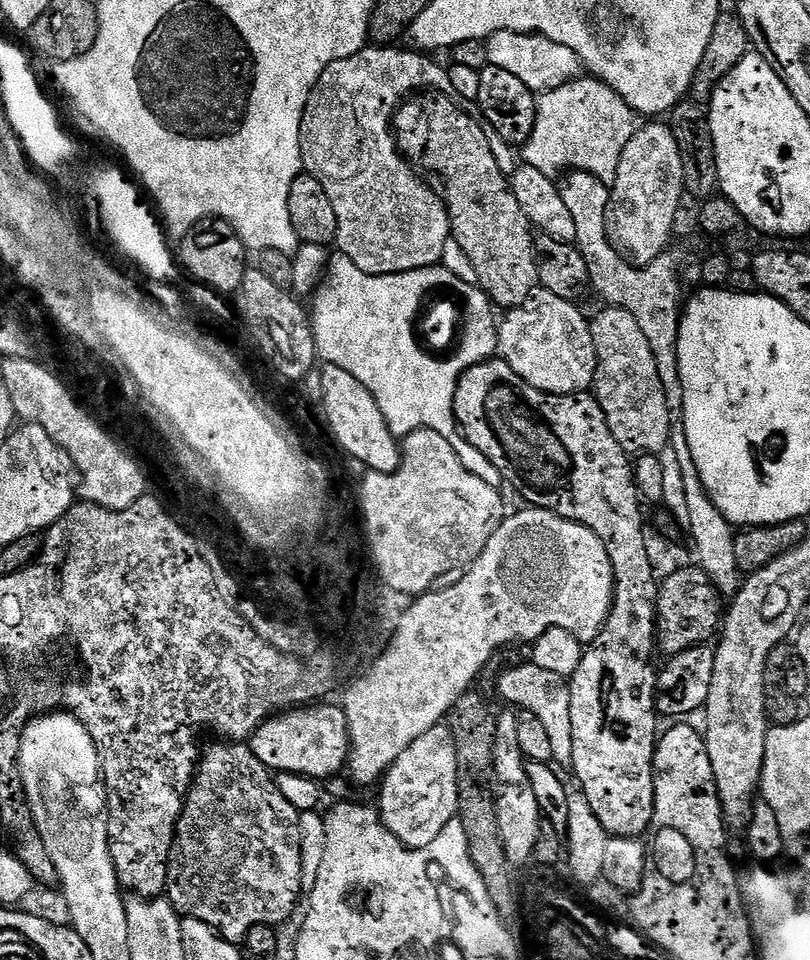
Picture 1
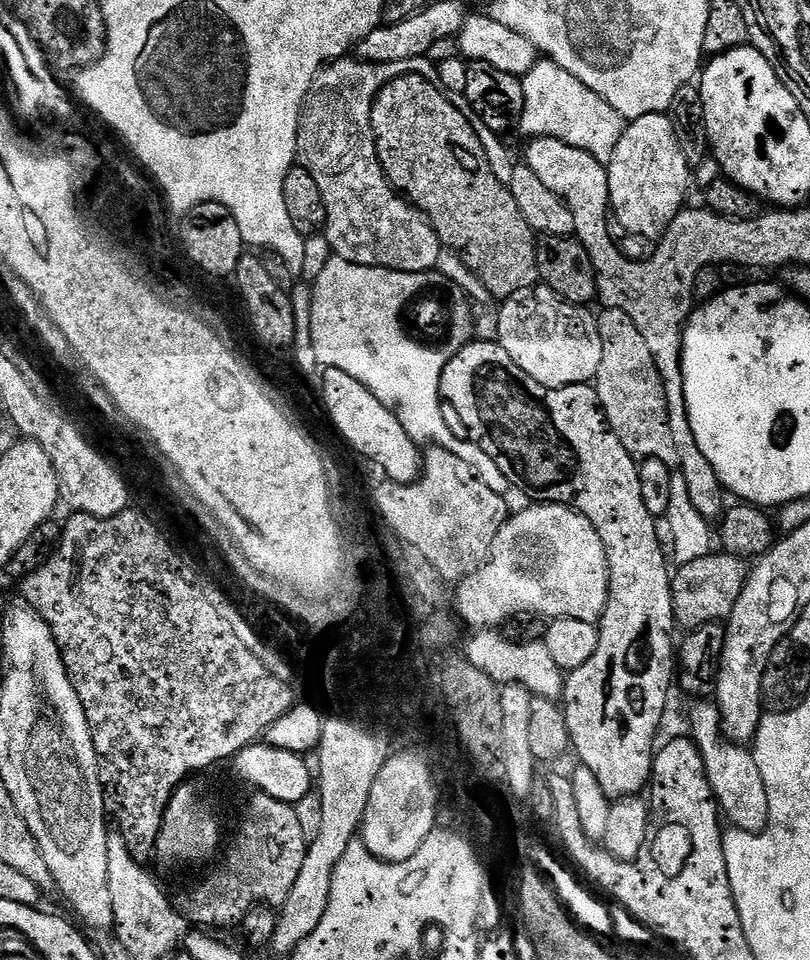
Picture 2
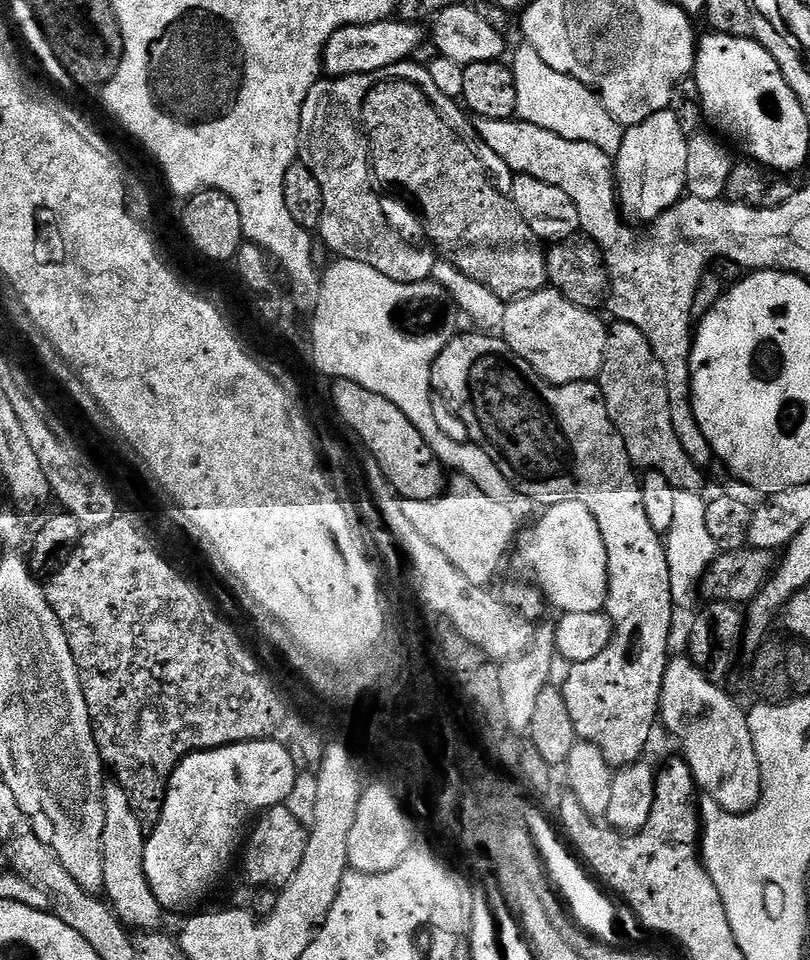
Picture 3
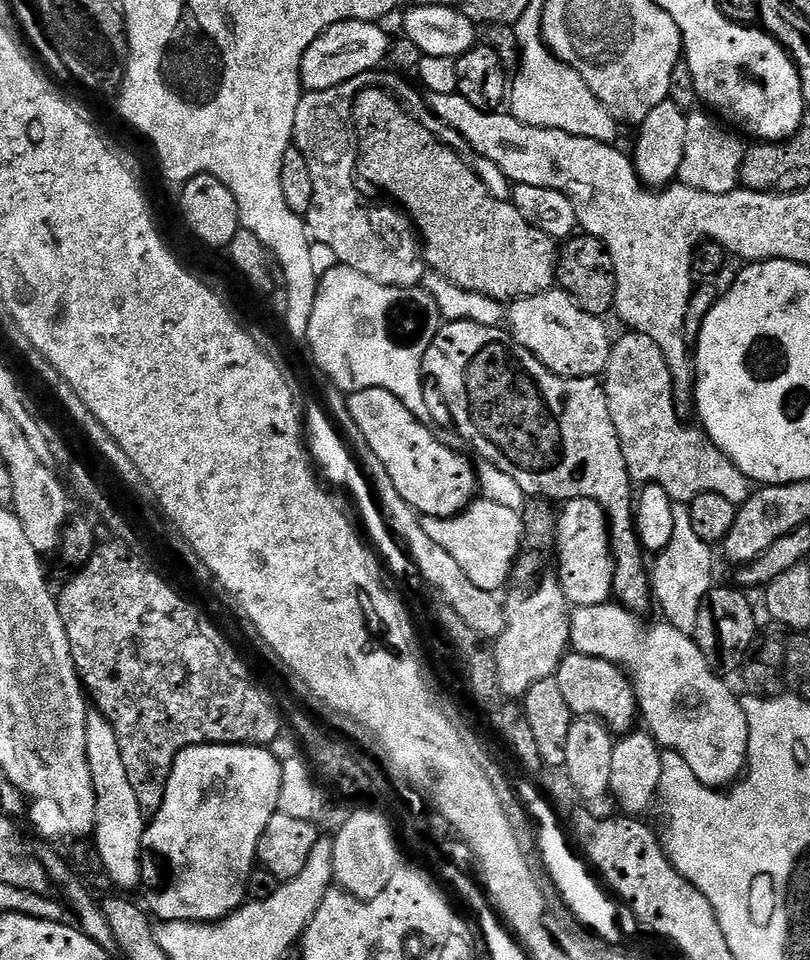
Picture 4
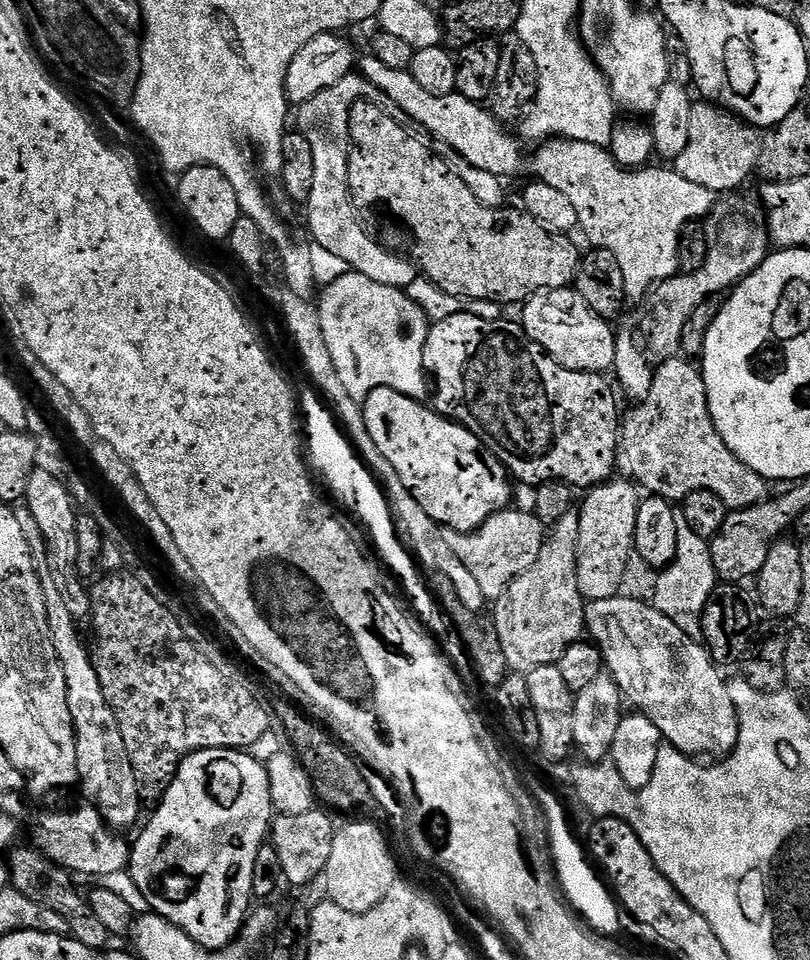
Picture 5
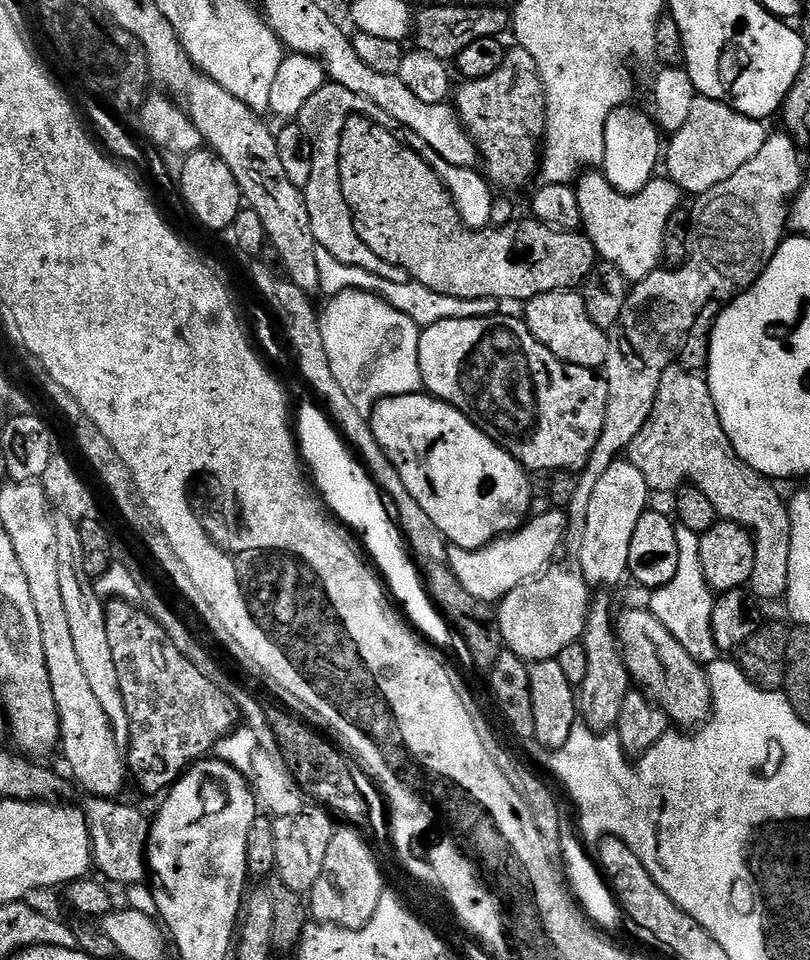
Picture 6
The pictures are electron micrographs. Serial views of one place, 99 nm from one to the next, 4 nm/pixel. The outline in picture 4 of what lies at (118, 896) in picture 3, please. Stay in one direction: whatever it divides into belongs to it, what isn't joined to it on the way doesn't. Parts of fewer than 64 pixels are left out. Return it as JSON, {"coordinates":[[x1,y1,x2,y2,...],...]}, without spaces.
{"coordinates":[[95,710,89,711,86,718,86,758,90,762,90,774,92,775,92,785,94,786,94,794,96,795,96,831,94,833,94,841,96,840,96,852,100,855,100,864,104,867,104,872,117,884,117,889,128,890,124,888,141,887,142,884,142,838,144,837,144,829,146,827,146,817,142,814,142,810,138,806,138,798,134,794,134,786,130,786,130,777,126,775,126,765,122,762,122,750,118,746,118,738,114,734,114,728,106,722,106,718,100,712]]}

